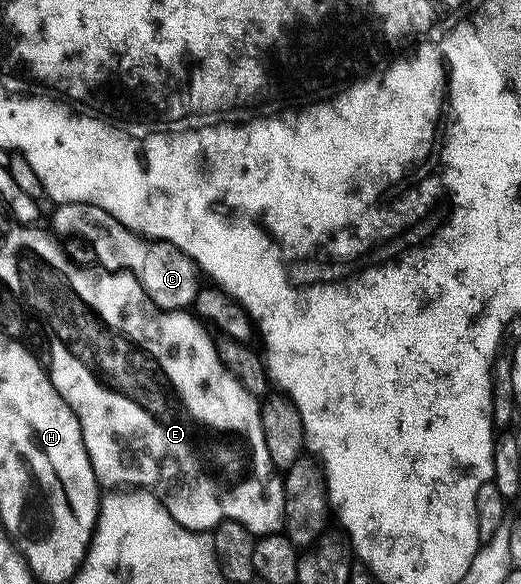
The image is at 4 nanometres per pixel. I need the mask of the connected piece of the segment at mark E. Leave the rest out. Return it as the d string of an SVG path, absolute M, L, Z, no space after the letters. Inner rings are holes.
M23 230L17 246L26 252L20 255L20 284L21 294L25 302L46 322L46 327L51 331L50 335L50 359L54 363L71 363L74 366L74 380L70 383L70 375L66 371L50 371L50 379L54 382L54 388L60 393L60 397L66 399L66 404L76 413L80 421L80 429L84 437L86 452L90 458L90 464L94 470L99 484L114 489L119 485L129 485L134 489L145 489L153 491L158 497L159 503L164 504L168 513L181 527L199 533L209 532L226 519L236 521L244 525L255 535L272 535L281 532L286 517L286 488L283 480L278 479L276 468L268 451L268 441L264 441L264 425L262 424L262 408L259 396L252 394L244 387L229 369L227 369L218 356L218 344L215 336L204 326L203 320L195 317L189 310L179 309L177 311L166 311L158 307L150 299L149 293L140 285L140 281L129 271L109 271L97 269L93 271L90 267L77 267L68 256L62 252L62 247L57 238L49 230L34 231ZM122 335L131 339L138 347L126 347L122 351Z

